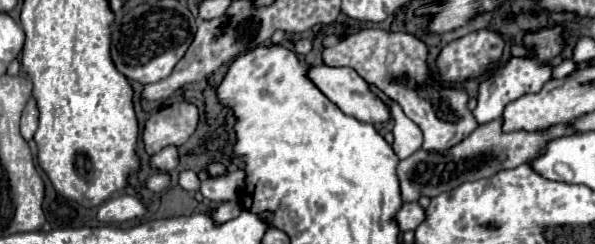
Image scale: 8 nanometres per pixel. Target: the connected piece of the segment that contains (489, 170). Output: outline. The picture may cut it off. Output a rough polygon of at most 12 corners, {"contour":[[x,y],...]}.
{"contour":[[479,126],[457,146],[417,150],[397,166],[403,202],[533,160],[571,134]]}

